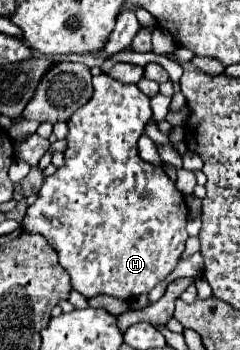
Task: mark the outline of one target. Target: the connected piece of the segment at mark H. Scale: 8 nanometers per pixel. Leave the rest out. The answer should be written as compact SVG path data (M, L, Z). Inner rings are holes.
M99 75L99 77L93 77L93 87L95 87L95 93L91 97L91 101L83 107L77 109L75 115L71 115L71 119L67 121L69 125L69 133L65 137L67 141L67 149L63 151L63 157L65 157L65 163L53 173L49 175L45 181L43 181L43 187L39 191L39 199L27 209L25 213L25 219L21 221L21 227L29 233L39 233L43 235L49 245L57 251L59 255L59 265L71 275L71 285L75 291L79 291L81 295L85 297L95 297L95 295L111 295L111 297L119 297L119 299L133 299L133 297L139 297L141 293L149 293L155 285L159 285L177 265L183 249L185 249L185 241L187 241L187 231L185 231L185 225L187 225L187 217L189 217L189 209L185 205L185 197L175 189L175 183L167 177L165 169L163 167L157 167L153 163L147 163L139 157L139 151L137 151L137 141L139 137L143 135L143 129L145 129L145 123L151 119L151 105L149 105L149 97L143 95L139 91L137 85L125 85L125 83L119 83L115 79L111 79L109 75Z

